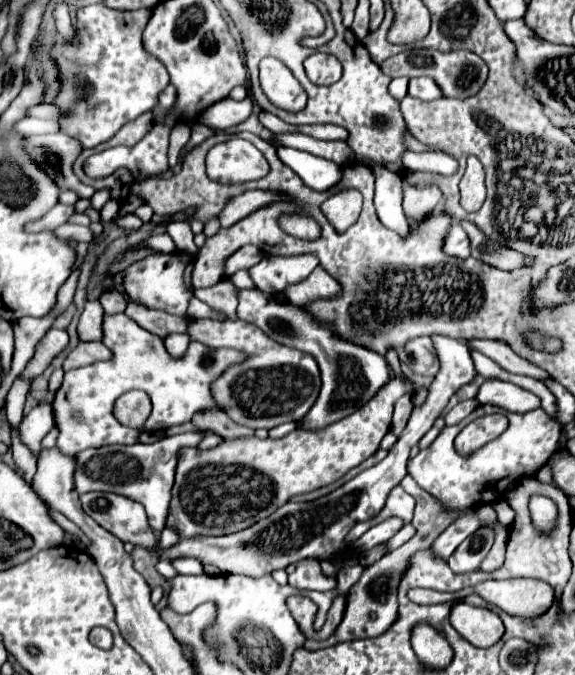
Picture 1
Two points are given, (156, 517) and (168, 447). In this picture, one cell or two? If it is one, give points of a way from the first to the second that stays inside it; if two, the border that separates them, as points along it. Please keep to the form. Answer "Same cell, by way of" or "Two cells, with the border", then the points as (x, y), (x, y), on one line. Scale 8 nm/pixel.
Same cell, by way of (154, 485)

